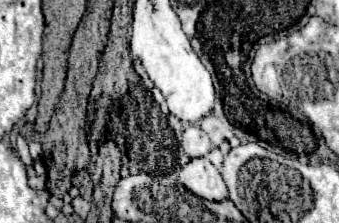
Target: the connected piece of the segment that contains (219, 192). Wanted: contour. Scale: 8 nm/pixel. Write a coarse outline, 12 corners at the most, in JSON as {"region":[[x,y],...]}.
{"region":[[208,157],[190,159],[178,181],[204,199],[228,189]]}

